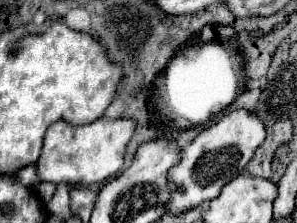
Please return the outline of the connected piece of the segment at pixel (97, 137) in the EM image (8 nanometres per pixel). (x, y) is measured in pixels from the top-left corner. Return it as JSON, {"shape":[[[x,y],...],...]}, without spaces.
{"shape":[[[108,119],[86,125],[72,125],[68,121],[56,121],[44,135],[42,155],[36,161],[38,175],[42,181],[50,183],[98,183],[114,177],[124,165],[126,145],[136,131],[134,119]]]}

